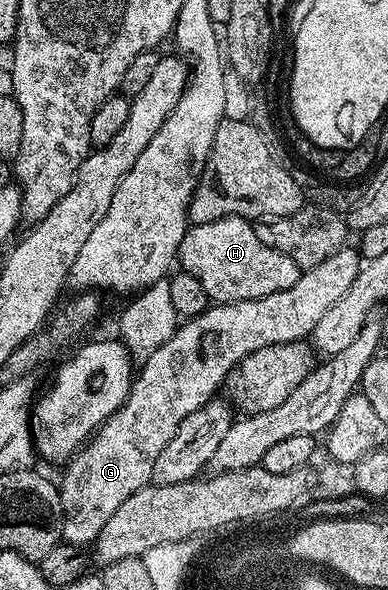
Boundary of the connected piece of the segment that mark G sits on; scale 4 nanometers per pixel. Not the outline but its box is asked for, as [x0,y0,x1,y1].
[58,245,363,545]

